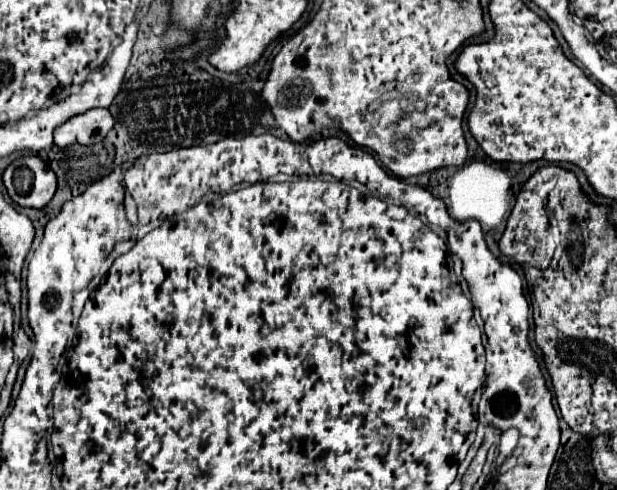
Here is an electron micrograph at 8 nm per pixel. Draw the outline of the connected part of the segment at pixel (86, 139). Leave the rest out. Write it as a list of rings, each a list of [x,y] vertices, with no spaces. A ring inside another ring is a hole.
[[[94,108],[84,114],[78,114],[56,128],[54,142],[60,148],[70,144],[96,144],[106,138],[106,134],[114,128],[114,118],[108,108]]]

